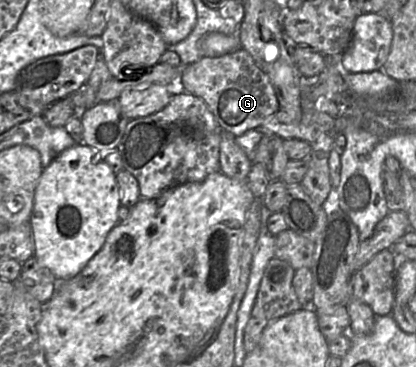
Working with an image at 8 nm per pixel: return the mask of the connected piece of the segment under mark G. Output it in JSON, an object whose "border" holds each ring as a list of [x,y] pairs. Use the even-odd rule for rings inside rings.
{"border":[[[242,48],[220,57],[202,57],[185,66],[181,77],[185,91],[203,99],[220,126],[234,136],[258,128],[279,109],[278,98],[268,75]]]}

